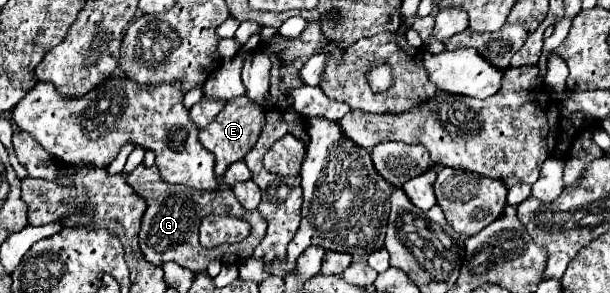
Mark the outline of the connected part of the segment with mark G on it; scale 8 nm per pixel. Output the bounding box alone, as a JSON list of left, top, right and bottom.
[128,165,268,273]

